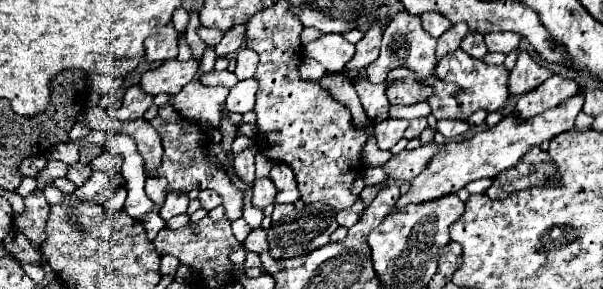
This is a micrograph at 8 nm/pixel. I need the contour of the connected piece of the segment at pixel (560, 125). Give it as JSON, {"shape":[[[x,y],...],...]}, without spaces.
{"shape":[[[576,93],[574,97],[566,99],[558,107],[548,109],[542,115],[536,115],[534,119],[520,121],[514,115],[508,115],[496,127],[482,131],[482,133],[474,135],[472,139],[466,139],[462,143],[446,143],[444,147],[440,147],[432,155],[426,169],[416,179],[412,179],[410,191],[398,199],[396,211],[404,209],[410,203],[424,203],[424,201],[440,199],[440,197],[450,195],[450,193],[458,193],[470,181],[484,179],[484,177],[496,177],[500,171],[510,169],[512,165],[516,165],[516,161],[530,147],[542,145],[544,141],[554,139],[556,135],[572,129],[576,115],[582,111],[582,101],[584,101],[584,93]]]}

